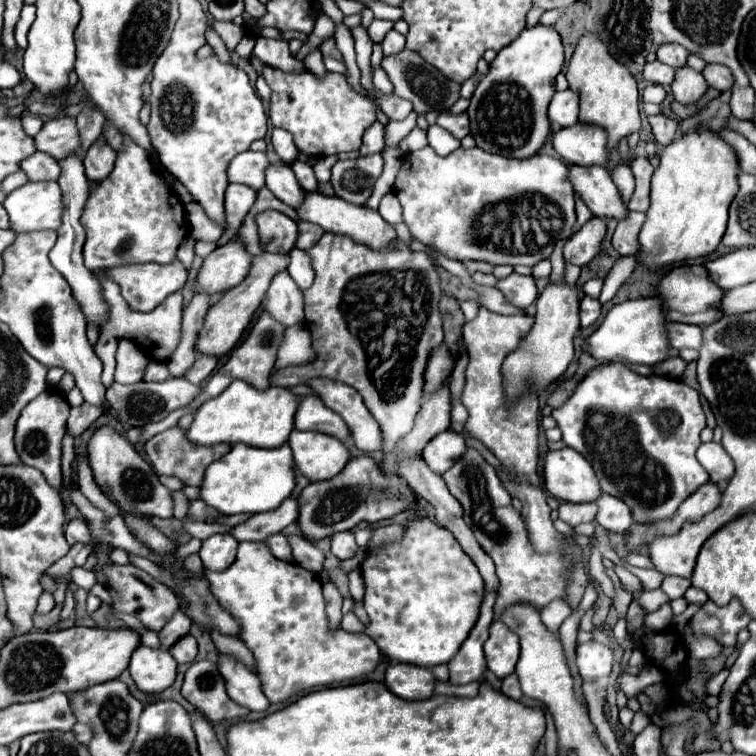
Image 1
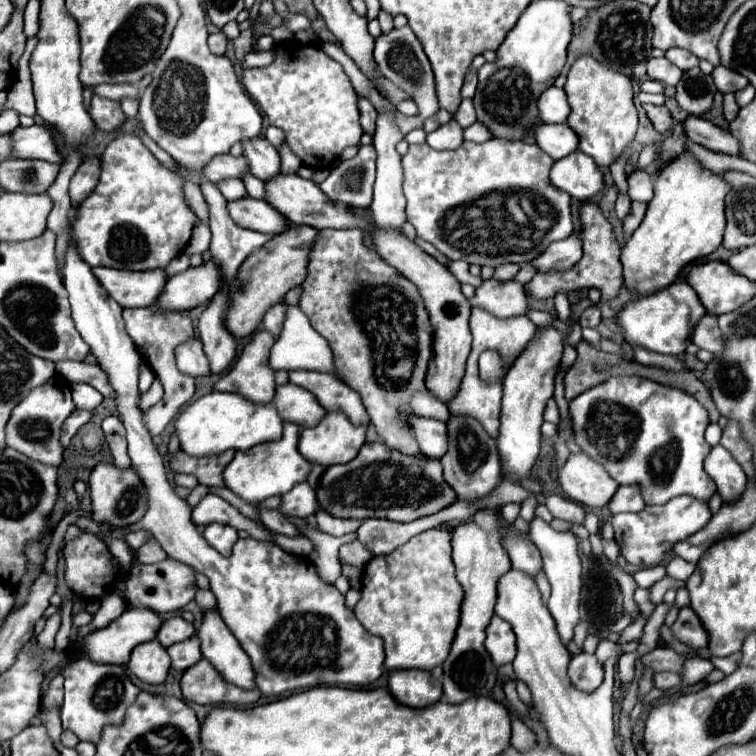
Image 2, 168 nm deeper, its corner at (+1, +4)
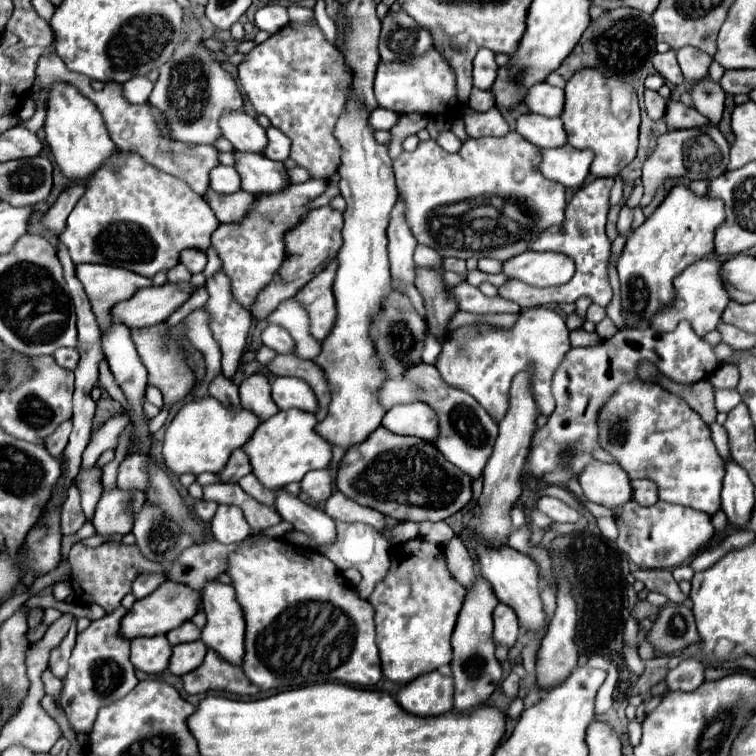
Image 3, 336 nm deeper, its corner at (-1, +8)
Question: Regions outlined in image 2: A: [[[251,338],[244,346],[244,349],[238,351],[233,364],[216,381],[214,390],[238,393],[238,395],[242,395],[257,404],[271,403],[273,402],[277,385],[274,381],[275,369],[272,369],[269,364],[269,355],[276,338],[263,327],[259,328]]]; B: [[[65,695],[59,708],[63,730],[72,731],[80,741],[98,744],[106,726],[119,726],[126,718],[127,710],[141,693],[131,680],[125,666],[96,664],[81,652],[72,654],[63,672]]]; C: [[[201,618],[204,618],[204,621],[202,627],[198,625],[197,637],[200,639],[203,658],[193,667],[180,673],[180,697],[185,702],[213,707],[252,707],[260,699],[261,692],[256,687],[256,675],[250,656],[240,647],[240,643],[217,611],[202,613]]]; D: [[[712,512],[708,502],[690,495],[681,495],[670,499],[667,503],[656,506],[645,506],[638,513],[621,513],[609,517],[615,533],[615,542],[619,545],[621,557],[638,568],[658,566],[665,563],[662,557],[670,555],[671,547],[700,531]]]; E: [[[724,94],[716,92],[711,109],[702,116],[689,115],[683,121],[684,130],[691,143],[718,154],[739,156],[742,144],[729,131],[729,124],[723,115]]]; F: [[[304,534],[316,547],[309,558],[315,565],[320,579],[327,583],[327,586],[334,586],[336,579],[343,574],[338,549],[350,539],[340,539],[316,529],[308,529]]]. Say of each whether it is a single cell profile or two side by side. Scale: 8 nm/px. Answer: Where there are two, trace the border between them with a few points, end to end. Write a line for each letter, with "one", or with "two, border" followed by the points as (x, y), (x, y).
A: one
B: one
C: two, border (203, 658), (230, 684), (244, 689), (256, 687)
D: one
E: two, border (700, 116), (714, 122), (728, 130)
F: one

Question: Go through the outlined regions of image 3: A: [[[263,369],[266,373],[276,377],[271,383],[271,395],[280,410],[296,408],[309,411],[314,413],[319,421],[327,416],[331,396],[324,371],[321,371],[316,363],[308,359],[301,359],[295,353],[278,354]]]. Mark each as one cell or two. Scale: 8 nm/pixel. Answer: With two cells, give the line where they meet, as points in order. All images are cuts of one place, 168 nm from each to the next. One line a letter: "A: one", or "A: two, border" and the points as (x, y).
A: two, border (276, 377), (289, 375), (304, 381), (315, 397), (318, 410), (315, 414)

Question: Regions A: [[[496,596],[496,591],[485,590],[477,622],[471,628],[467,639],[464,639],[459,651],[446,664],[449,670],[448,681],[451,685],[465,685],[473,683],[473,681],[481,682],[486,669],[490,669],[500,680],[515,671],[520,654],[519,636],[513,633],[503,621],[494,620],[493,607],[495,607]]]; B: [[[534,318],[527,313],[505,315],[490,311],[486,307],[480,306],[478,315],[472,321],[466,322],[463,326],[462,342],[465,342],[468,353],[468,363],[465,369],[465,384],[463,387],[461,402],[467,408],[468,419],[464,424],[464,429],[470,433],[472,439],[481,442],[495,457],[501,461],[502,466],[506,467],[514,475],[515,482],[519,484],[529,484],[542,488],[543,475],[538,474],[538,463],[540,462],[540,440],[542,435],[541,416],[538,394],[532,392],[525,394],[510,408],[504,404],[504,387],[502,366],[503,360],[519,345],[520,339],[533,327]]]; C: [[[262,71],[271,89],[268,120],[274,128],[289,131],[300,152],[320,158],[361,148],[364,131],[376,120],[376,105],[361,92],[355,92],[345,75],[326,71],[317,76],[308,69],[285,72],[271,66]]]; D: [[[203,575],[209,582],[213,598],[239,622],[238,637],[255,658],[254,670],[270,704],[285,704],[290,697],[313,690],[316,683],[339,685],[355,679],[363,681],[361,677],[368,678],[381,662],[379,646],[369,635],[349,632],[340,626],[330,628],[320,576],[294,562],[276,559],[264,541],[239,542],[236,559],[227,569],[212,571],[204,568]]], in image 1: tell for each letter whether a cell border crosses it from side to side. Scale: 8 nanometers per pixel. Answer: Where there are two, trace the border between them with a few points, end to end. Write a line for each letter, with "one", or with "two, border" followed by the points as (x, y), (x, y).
A: two, border (493, 619), (490, 622), (488, 636), (482, 646), (485, 664), (488, 668)
B: one
C: one
D: one

